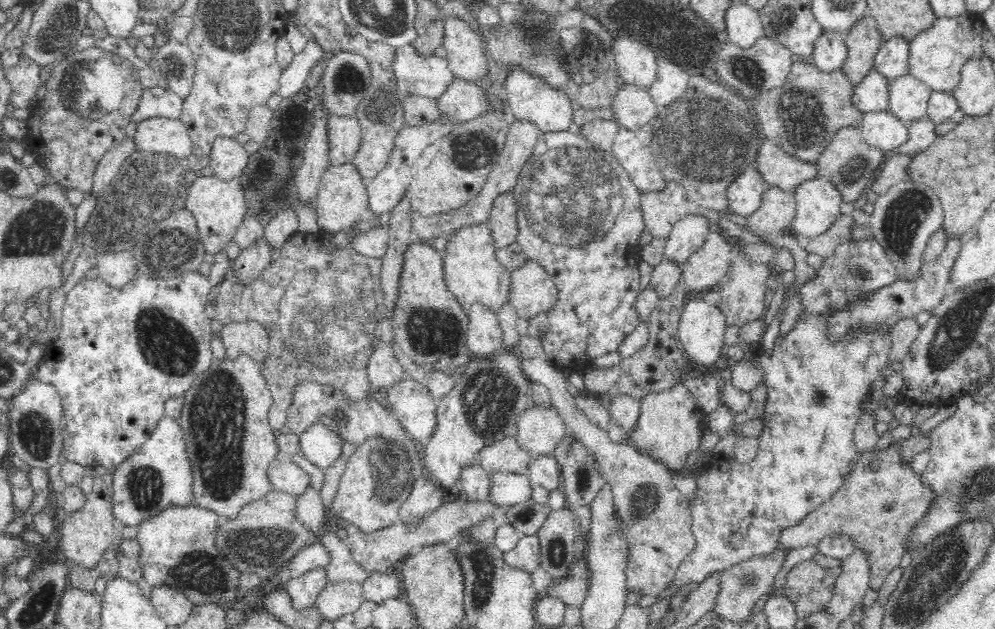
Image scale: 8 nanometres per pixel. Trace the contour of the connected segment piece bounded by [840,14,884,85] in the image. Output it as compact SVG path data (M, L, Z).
M866 14L845 32L847 55L840 70L853 83L860 84L867 72L873 69L874 53L884 39L875 18Z

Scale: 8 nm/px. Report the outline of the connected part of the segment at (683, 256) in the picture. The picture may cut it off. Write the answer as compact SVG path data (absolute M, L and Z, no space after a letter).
M687 214L674 224L664 245L663 258L681 266L700 248L707 233L713 229L707 218Z

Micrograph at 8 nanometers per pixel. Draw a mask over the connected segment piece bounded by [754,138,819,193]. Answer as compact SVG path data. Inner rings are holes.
M762 138L754 167L767 187L792 193L803 180L814 178L818 172L816 162L800 161L771 142Z

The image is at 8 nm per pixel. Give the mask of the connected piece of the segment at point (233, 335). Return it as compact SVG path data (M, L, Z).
M256 319L222 324L220 337L225 346L225 354L229 357L246 353L256 363L260 363L269 354L269 333Z

